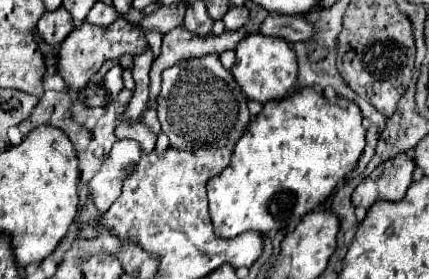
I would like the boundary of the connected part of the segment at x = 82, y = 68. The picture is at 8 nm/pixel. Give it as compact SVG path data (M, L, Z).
M119 16L113 24L109 26L95 26L89 22L83 22L79 26L73 28L73 32L61 42L59 50L57 50L57 58L59 58L59 74L63 76L63 80L67 82L67 86L71 86L73 90L83 90L85 84L91 80L91 76L101 68L101 64L105 60L115 60L123 54L137 54L141 52L141 48L145 48L147 40L143 36L143 30L139 24L131 24L129 20L125 20L123 16Z

